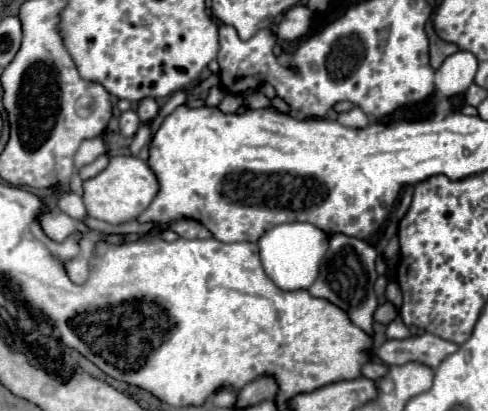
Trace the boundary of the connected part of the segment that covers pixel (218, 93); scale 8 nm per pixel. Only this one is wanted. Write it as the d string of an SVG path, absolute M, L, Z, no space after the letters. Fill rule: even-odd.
M214 86L209 90L209 94L205 100L205 106L217 107L225 97L226 91L220 86Z

